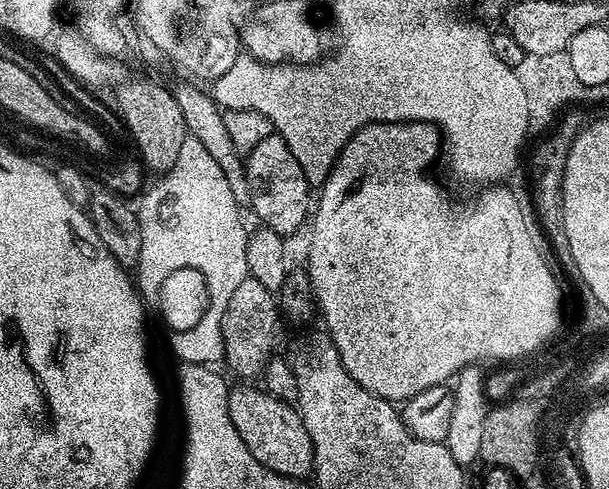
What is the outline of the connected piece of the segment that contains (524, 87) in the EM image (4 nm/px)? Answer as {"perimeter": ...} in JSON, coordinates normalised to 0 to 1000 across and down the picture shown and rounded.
{"perimeter":[[[931,104],[910,110],[864,110],[856,133],[841,139],[837,153],[857,192],[857,249],[867,286],[892,276],[915,243],[913,233],[929,213],[949,209],[966,192],[966,182],[949,166],[943,143],[938,141]]]}

